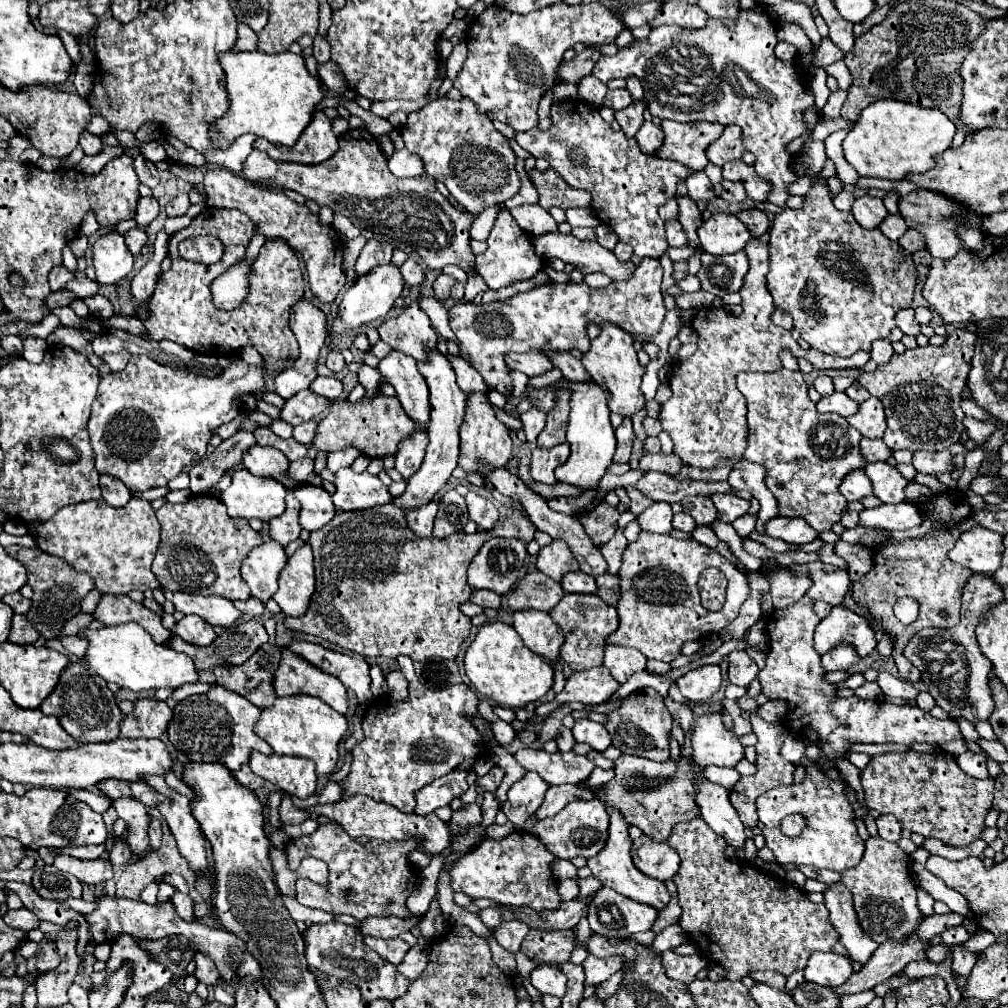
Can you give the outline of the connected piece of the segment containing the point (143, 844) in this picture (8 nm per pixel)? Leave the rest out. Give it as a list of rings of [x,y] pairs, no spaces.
[[[125,797],[113,801],[113,807],[119,813],[119,817],[127,823],[127,833],[129,833],[127,841],[129,841],[131,851],[133,853],[147,851],[149,847],[147,829],[151,821],[151,817],[147,815],[147,807],[137,799],[125,799]]]

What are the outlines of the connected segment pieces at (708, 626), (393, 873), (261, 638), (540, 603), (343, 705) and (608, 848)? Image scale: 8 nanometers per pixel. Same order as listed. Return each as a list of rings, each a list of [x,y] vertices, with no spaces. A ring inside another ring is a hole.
[[[645,531],[625,547],[617,575],[621,585],[621,599],[617,603],[619,629],[609,635],[607,643],[639,649],[647,659],[665,663],[671,663],[679,655],[683,643],[725,629],[737,617],[741,603],[749,595],[747,577],[715,549],[695,539],[673,539],[671,535],[653,535]],[[709,567],[719,567],[729,579],[729,593],[719,611],[707,611],[699,605],[697,577]]]
[[[321,825],[313,835],[289,839],[285,843],[285,853],[287,853],[287,861],[289,861],[291,871],[295,871],[299,867],[303,857],[321,859],[329,867],[327,885],[319,885],[319,883],[313,883],[309,879],[297,879],[297,901],[305,907],[329,911],[333,915],[351,915],[357,921],[363,921],[367,917],[387,917],[387,915],[395,915],[395,917],[405,919],[411,915],[405,907],[405,901],[415,891],[417,881],[419,881],[419,875],[411,875],[413,867],[407,859],[407,853],[411,853],[413,847],[417,847],[417,843],[419,843],[417,839],[409,839],[409,841],[391,841],[391,843],[369,841],[367,845],[359,845],[353,839],[343,839],[343,829],[337,825]]]
[[[247,621],[225,629],[211,645],[197,647],[189,645],[183,639],[175,637],[169,641],[169,647],[185,653],[193,659],[197,669],[211,669],[217,665],[241,665],[245,663],[263,643],[267,641],[267,633],[261,623]]]
[[[533,571],[519,581],[519,585],[513,589],[507,601],[513,611],[527,607],[551,611],[561,601],[561,597],[563,597],[563,589],[557,581],[549,579],[539,571]]]
[[[287,647],[281,651],[281,661],[273,677],[273,689],[277,697],[285,695],[313,695],[325,701],[339,713],[347,711],[347,689],[333,679],[333,675],[311,667],[309,661],[301,659]]]
[[[607,807],[607,811],[609,811],[609,815],[611,815],[607,845],[605,845],[605,849],[603,849],[599,855],[595,855],[595,857],[591,857],[591,859],[587,861],[587,867],[589,867],[591,873],[603,883],[603,887],[609,887],[609,889],[613,889],[613,891],[617,891],[617,893],[621,893],[621,895],[633,899],[633,901],[651,905],[651,907],[657,909],[657,911],[665,909],[667,903],[671,901],[671,895],[669,895],[665,883],[659,881],[659,879],[651,879],[651,877],[643,875],[641,871],[637,871],[637,867],[633,867],[633,861],[631,861],[631,855],[629,855],[629,849],[631,849],[631,837],[629,837],[629,833],[627,833],[629,825],[625,823],[623,815],[617,813],[615,807]]]

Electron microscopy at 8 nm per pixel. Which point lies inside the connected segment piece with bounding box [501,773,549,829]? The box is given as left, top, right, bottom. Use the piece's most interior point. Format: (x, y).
(524, 798)

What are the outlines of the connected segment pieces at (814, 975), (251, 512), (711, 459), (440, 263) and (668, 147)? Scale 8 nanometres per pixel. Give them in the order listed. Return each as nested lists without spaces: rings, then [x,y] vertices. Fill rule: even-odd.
[[[833,951],[813,953],[805,967],[805,979],[825,987],[839,987],[851,977],[851,967],[853,961],[845,955],[837,955]]]
[[[237,469],[233,473],[233,483],[225,491],[221,491],[219,497],[227,505],[231,517],[243,517],[243,519],[257,517],[261,521],[269,521],[285,511],[285,493],[287,489],[283,487],[283,483],[277,483],[275,479],[261,479],[245,469]]]
[[[753,239],[745,247],[745,253],[751,269],[739,291],[743,297],[743,313],[735,317],[729,311],[715,307],[701,307],[695,313],[691,325],[699,333],[699,347],[691,357],[671,365],[669,387],[673,395],[665,405],[661,405],[659,413],[663,429],[673,439],[673,453],[681,457],[685,465],[699,469],[711,469],[721,459],[737,463],[741,461],[741,451],[745,451],[745,397],[735,387],[737,373],[747,369],[767,369],[769,373],[781,369],[781,349],[789,349],[795,357],[807,359],[815,369],[861,369],[871,359],[867,351],[857,351],[857,355],[851,357],[839,357],[825,355],[815,349],[801,349],[791,331],[777,327],[771,321],[775,305],[765,283],[765,275],[769,271],[769,245]]]
[[[349,129],[343,133],[339,151],[319,165],[273,161],[267,153],[253,149],[243,163],[243,175],[261,187],[293,189],[305,199],[315,201],[319,207],[327,205],[333,213],[341,211],[363,231],[407,243],[431,269],[439,271],[453,263],[467,273],[473,271],[475,255],[469,247],[469,227],[475,217],[457,209],[449,199],[435,191],[435,181],[427,175],[413,179],[393,177],[387,169],[387,157],[383,155],[379,141],[367,129]]]
[[[663,121],[663,145],[657,149],[657,157],[673,159],[687,165],[693,171],[703,171],[709,163],[705,149],[723,133],[723,125],[719,123],[677,123]]]

